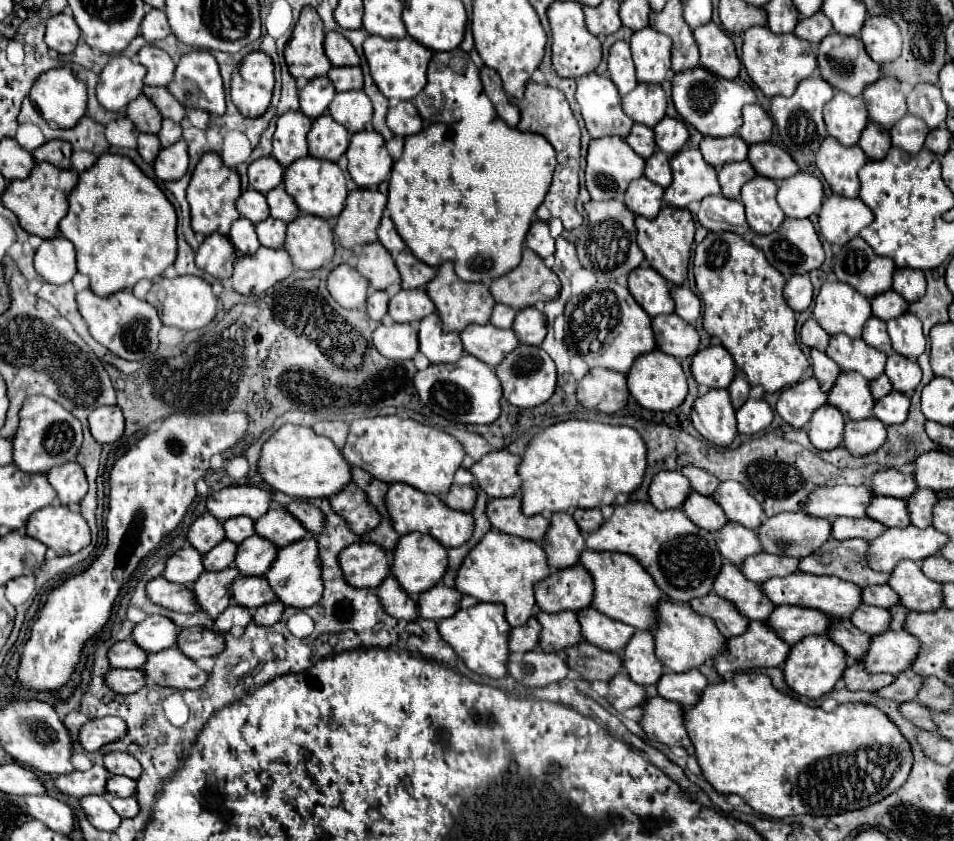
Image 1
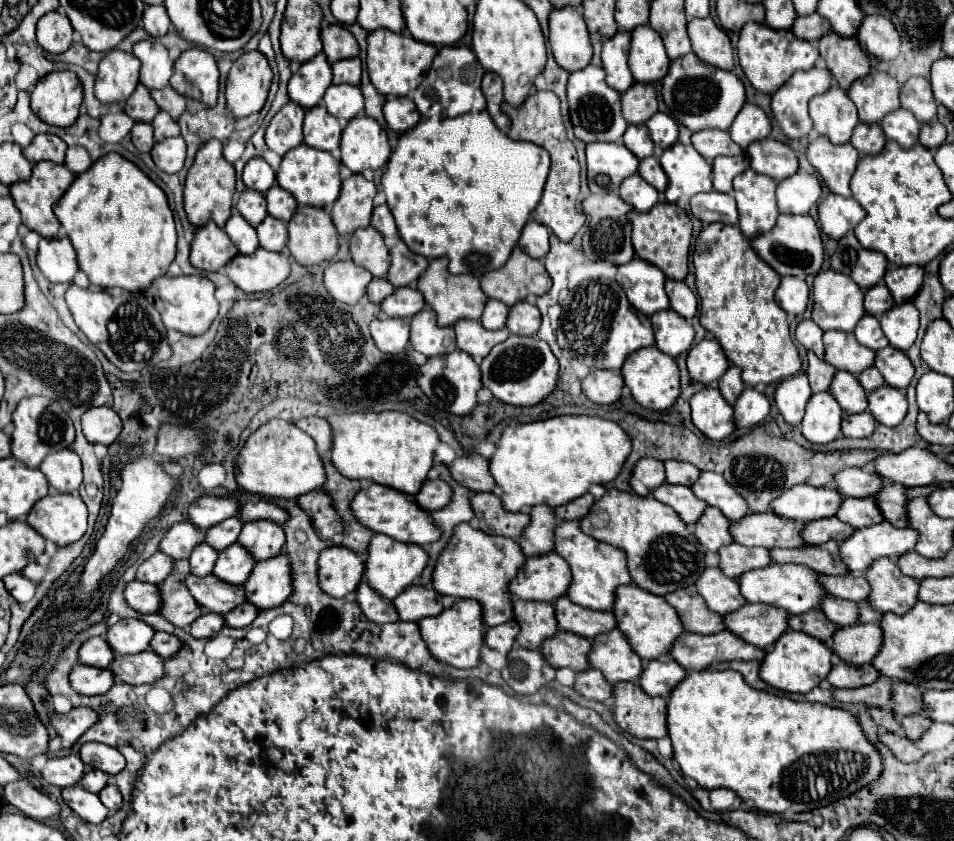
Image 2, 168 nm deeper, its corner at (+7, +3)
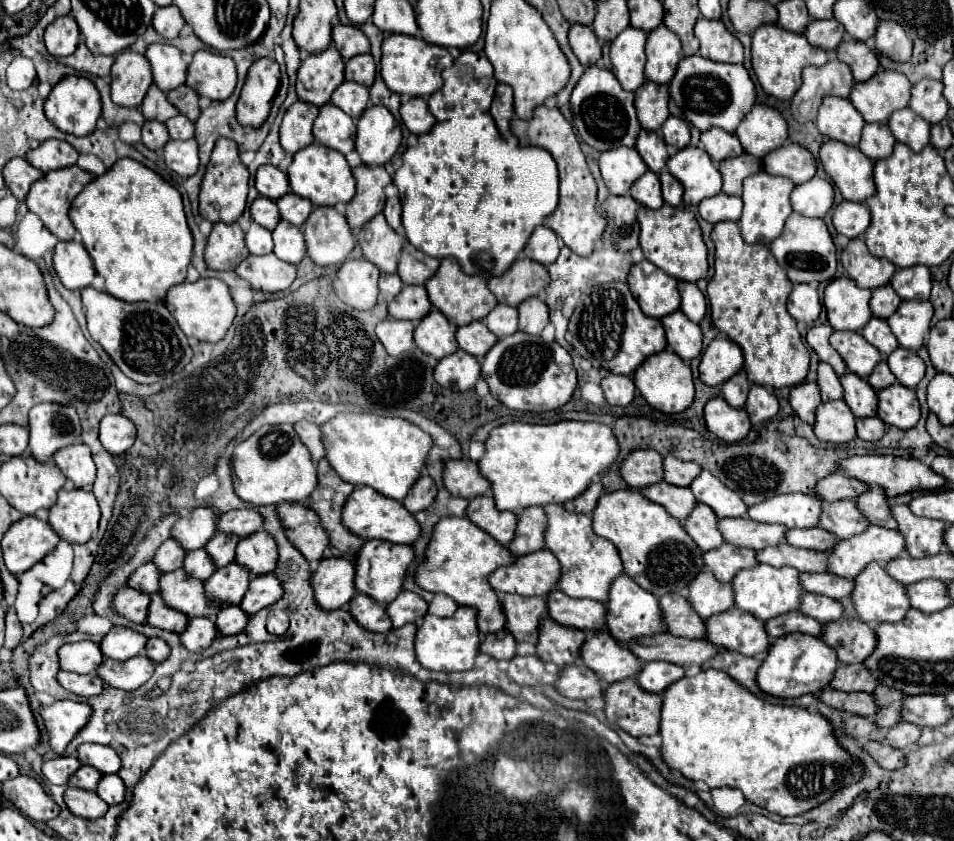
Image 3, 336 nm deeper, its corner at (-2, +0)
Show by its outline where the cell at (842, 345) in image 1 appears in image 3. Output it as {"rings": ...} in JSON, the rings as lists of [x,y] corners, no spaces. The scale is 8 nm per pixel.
{"rings":[[[834,331],[830,337],[830,343],[844,359],[848,371],[852,371],[864,379],[882,361],[880,351],[876,351],[876,347],[872,347],[868,341],[864,341],[864,337],[860,333]]]}

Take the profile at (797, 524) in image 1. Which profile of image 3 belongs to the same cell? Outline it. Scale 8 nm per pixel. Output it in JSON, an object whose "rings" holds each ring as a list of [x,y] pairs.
{"rings":[[[744,517],[720,519],[718,527],[720,527],[720,533],[724,535],[726,543],[732,543],[736,547],[750,547],[756,551],[782,543],[786,537],[786,531],[788,531],[788,527],[756,523],[752,519],[744,519]]]}

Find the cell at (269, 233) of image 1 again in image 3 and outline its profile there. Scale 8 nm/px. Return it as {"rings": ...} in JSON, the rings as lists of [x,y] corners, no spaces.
{"rings":[[[280,221],[272,231],[272,239],[274,239],[274,253],[278,255],[278,259],[288,263],[300,263],[304,259],[306,247],[300,227],[288,221]]]}

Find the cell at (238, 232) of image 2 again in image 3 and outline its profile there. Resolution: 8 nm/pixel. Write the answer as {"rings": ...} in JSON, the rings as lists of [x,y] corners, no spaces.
{"rings":[[[256,223],[250,225],[250,229],[246,231],[244,241],[246,241],[246,247],[248,247],[248,251],[252,255],[266,255],[266,253],[272,251],[272,235],[270,235],[270,231],[256,225]]]}

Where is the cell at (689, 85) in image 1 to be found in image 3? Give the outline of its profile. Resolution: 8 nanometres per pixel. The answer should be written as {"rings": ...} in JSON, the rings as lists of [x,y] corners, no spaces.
{"rings":[[[692,55],[678,63],[676,75],[670,83],[670,97],[682,109],[684,119],[696,129],[708,131],[712,127],[720,127],[734,133],[756,103],[756,89],[744,65],[726,65]]]}

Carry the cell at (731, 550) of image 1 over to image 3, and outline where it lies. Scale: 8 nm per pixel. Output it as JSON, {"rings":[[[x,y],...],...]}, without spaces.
{"rings":[[[704,503],[696,505],[696,509],[692,511],[692,515],[684,523],[684,527],[702,551],[716,549],[724,543],[724,537],[718,529],[718,517],[712,511],[712,507],[708,507]]]}

